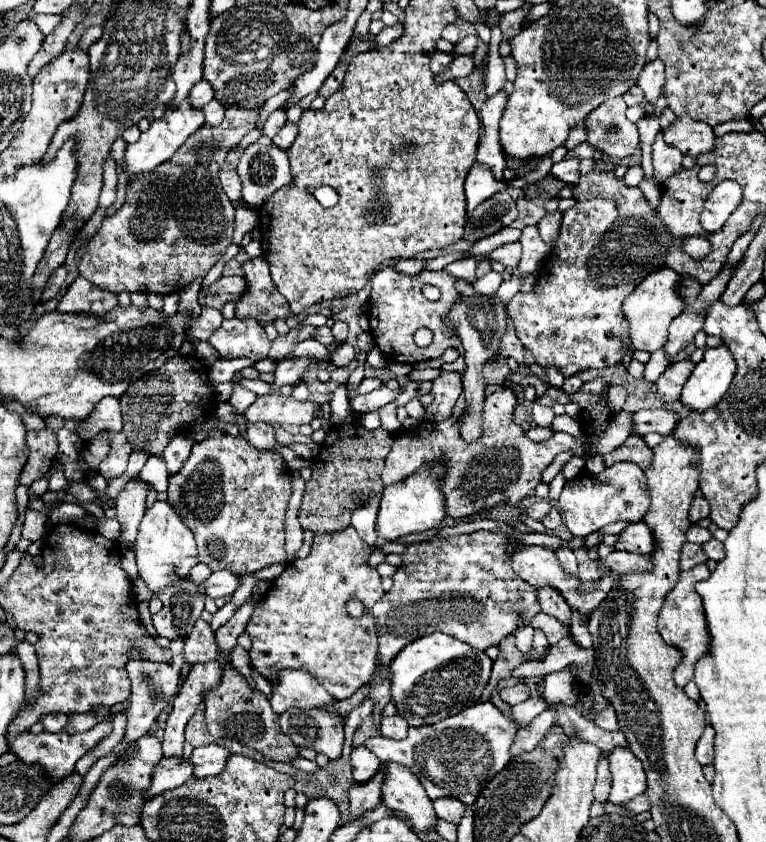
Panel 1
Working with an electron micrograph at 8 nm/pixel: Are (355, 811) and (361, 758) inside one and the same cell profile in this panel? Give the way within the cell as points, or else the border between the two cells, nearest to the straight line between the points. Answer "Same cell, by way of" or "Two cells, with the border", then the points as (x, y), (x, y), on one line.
Two cells, with the border (355, 782), (365, 783), (366, 781), (369, 781), (380, 770), (380, 767), (383, 766)

